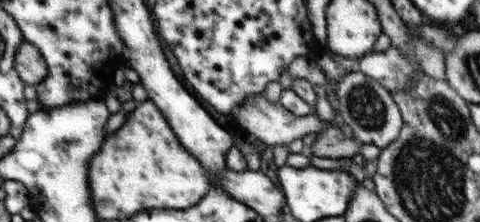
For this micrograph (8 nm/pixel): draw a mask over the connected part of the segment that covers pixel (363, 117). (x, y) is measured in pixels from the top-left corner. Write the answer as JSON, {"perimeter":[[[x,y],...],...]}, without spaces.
{"perimeter":[[[354,70],[344,75],[336,83],[334,103],[342,121],[350,126],[352,133],[361,143],[372,143],[378,148],[386,148],[398,136],[403,124],[401,111],[391,93],[375,79]]]}

